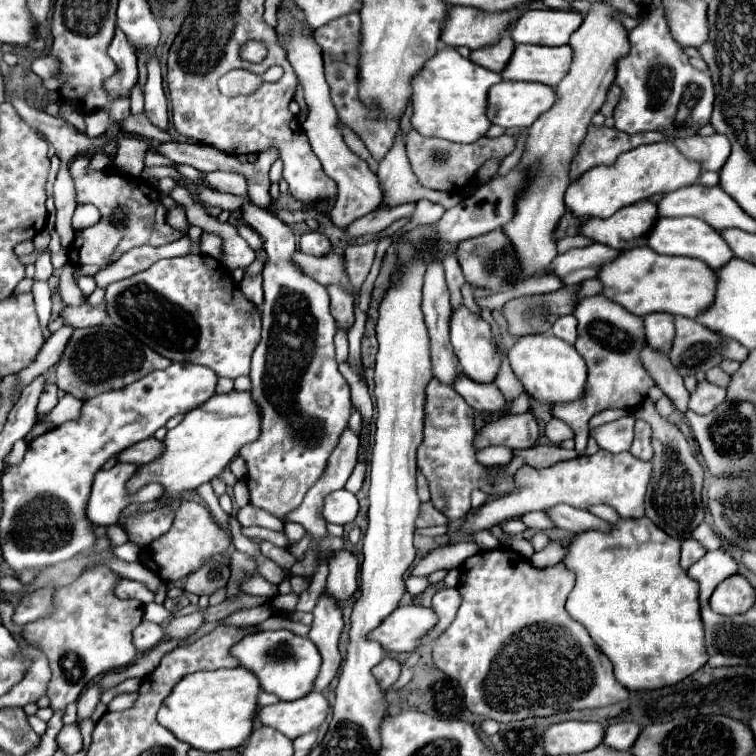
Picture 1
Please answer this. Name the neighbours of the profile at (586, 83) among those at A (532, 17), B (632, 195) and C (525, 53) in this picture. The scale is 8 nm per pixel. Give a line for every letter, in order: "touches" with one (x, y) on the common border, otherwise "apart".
A: touches (575, 29)
B: touches (565, 193)
C: touches (569, 67)

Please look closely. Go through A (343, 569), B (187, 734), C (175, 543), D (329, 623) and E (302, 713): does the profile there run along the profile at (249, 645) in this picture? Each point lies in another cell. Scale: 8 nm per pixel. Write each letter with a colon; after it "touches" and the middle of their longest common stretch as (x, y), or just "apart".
A: apart
B: touches (253, 674)
C: apart
D: touches (320, 659)
E: touches (296, 699)

